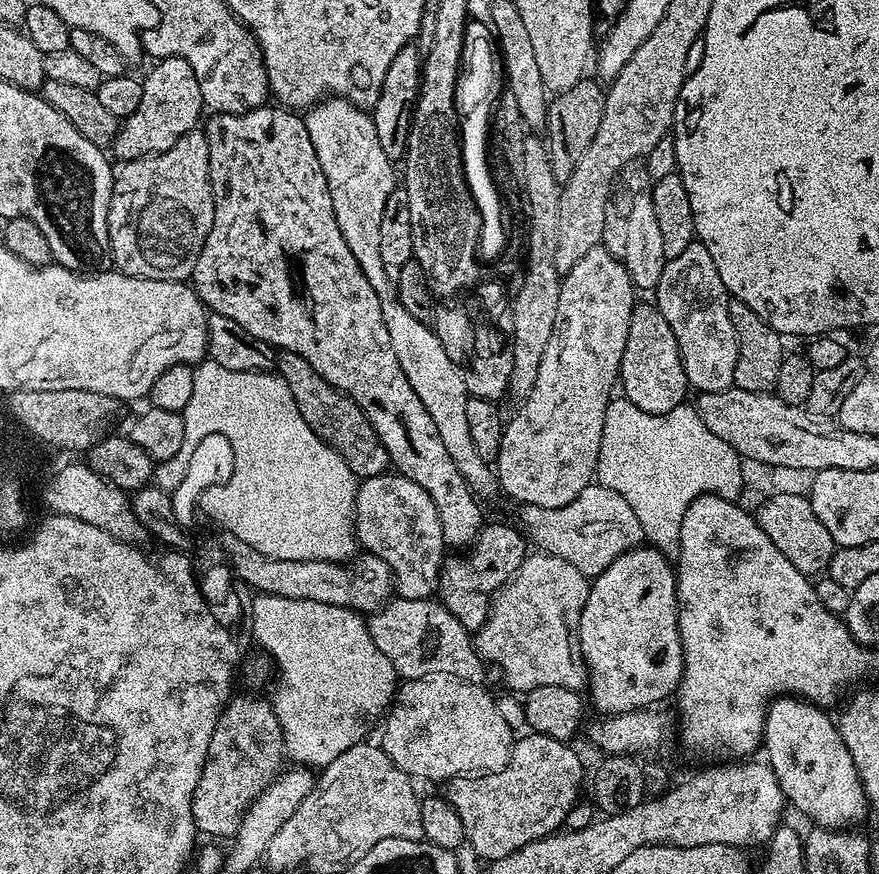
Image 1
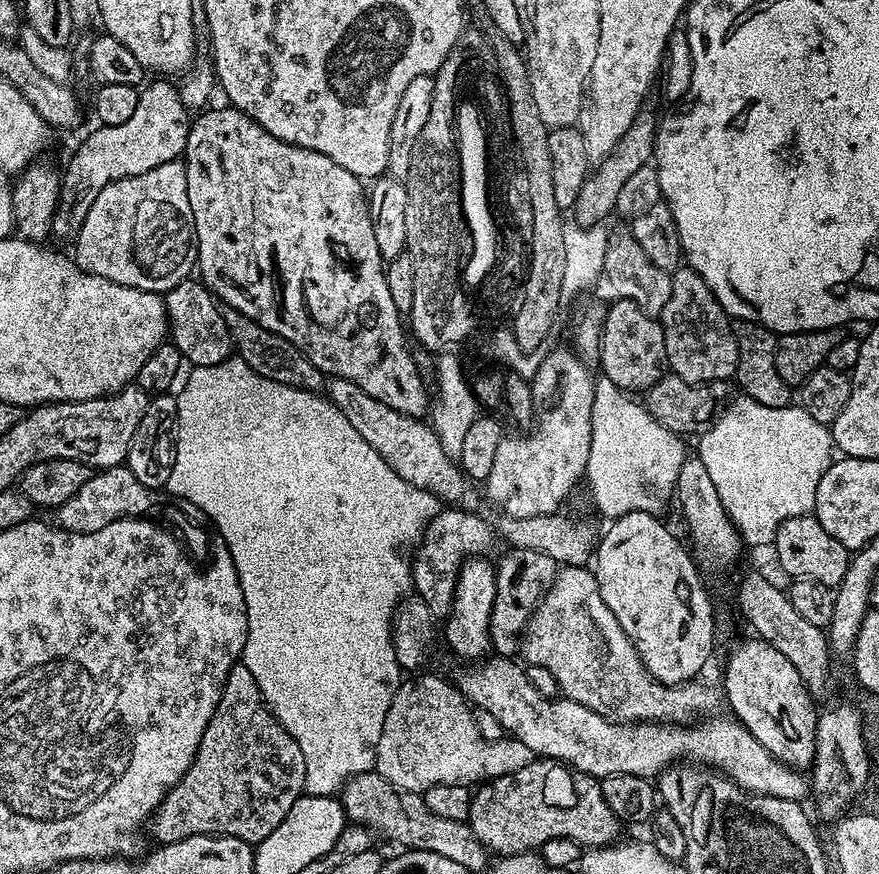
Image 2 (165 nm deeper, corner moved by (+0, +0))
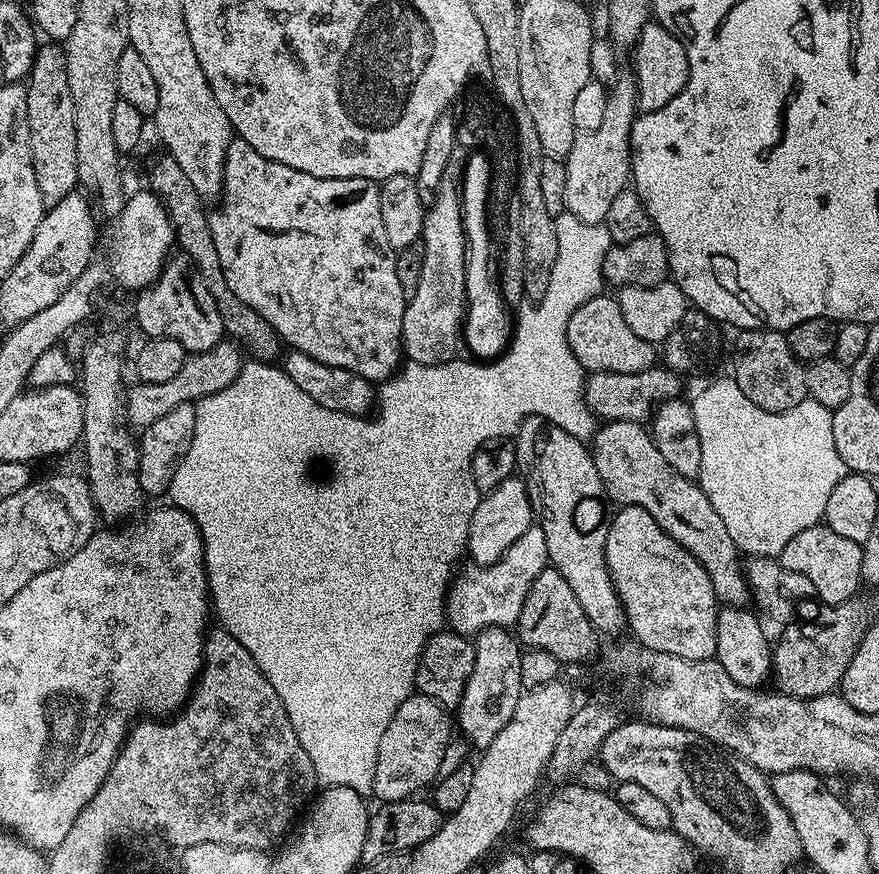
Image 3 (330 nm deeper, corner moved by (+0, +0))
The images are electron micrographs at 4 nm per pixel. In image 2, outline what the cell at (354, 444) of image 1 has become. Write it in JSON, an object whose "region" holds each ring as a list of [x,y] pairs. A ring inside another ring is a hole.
{"region":[[[220,304],[220,313],[222,322],[226,322],[235,355],[247,362],[255,372],[262,374],[262,378],[270,378],[274,382],[282,382],[286,386],[294,386],[307,392],[319,393],[325,387],[325,373],[320,372],[318,366],[314,366],[314,362],[310,362],[310,358],[306,358],[306,354],[286,338],[266,330],[258,322],[254,322],[254,318],[246,318],[228,304]]]}

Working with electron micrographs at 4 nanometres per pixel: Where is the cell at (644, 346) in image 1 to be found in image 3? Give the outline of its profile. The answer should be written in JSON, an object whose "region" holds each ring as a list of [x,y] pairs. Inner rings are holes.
{"region":[[[601,294],[590,298],[574,314],[570,314],[570,322],[566,326],[566,338],[574,358],[578,358],[585,373],[617,372],[618,374],[634,374],[653,367],[658,360],[657,349],[650,342],[638,338],[626,318],[622,318],[619,299]]]}

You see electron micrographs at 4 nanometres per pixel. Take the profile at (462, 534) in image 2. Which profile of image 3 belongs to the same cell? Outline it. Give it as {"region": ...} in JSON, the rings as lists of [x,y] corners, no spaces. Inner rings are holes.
{"region":[[[539,526],[530,527],[497,564],[468,566],[453,579],[446,597],[447,627],[469,638],[484,628],[511,629],[522,614],[534,578],[546,567],[549,567],[546,534]]]}

